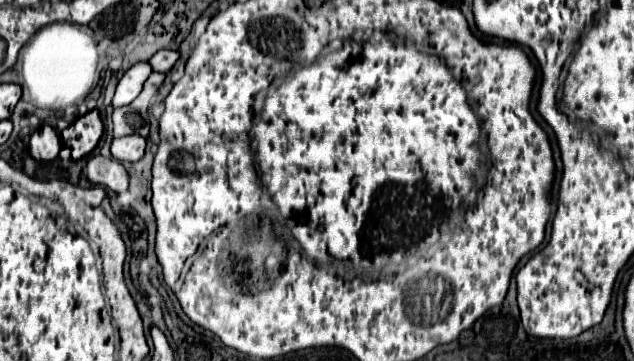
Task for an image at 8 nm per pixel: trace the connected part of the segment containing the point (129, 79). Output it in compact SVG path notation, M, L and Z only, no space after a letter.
M138 62L134 64L130 70L126 70L126 74L122 76L122 80L116 86L116 94L112 98L112 106L120 108L130 104L142 90L146 78L152 74L152 68L148 62Z

